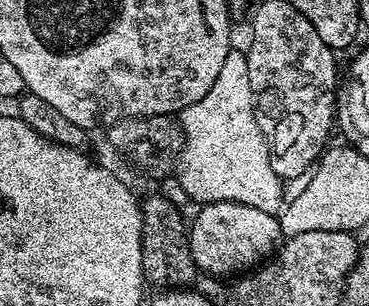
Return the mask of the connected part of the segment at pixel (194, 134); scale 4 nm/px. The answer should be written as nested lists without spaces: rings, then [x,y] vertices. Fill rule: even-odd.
[[[231,48],[228,59],[224,59],[224,67],[220,67],[220,75],[216,75],[216,83],[208,87],[208,95],[204,95],[204,99],[196,99],[196,103],[182,109],[180,124],[184,135],[184,147],[178,157],[176,176],[191,202],[211,205],[217,201],[235,201],[272,214],[277,214],[283,208],[284,181],[270,166],[266,136],[258,126],[254,111],[254,92],[248,79],[248,63],[241,48]]]

